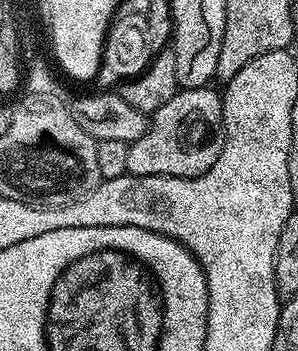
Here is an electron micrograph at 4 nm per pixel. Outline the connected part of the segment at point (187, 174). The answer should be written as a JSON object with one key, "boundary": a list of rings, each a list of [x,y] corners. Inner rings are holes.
{"boundary":[[[213,86],[203,88],[181,88],[171,102],[163,102],[159,110],[152,113],[149,128],[127,150],[127,173],[130,176],[174,176],[190,180],[207,174],[219,158],[225,145],[225,123],[223,122],[223,96]]]}

